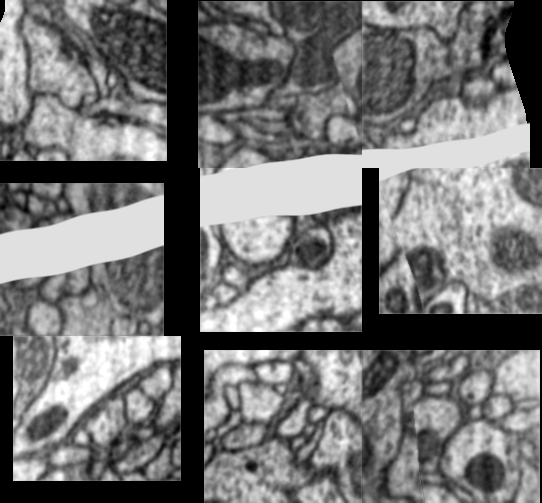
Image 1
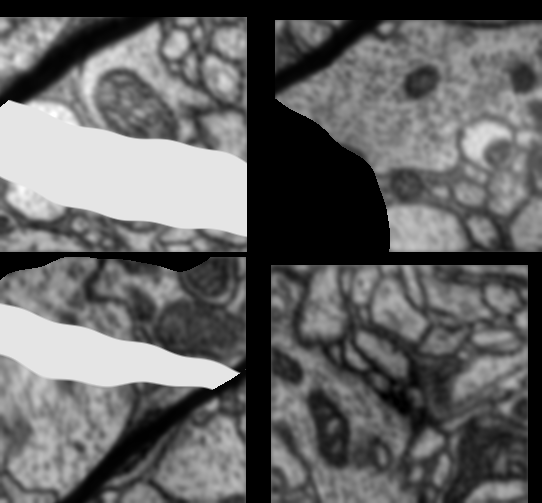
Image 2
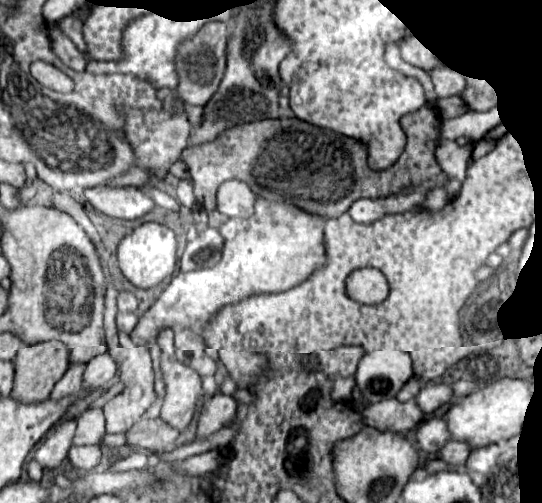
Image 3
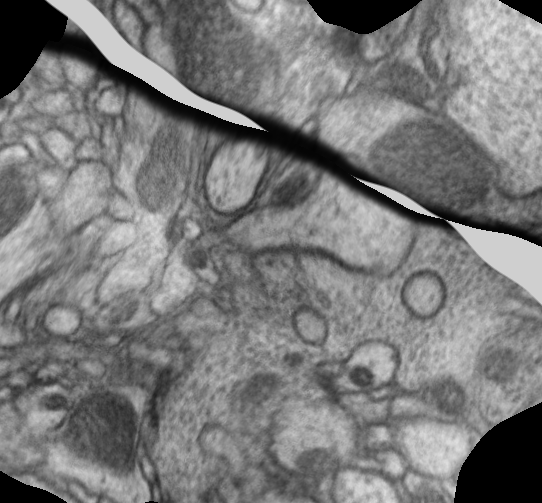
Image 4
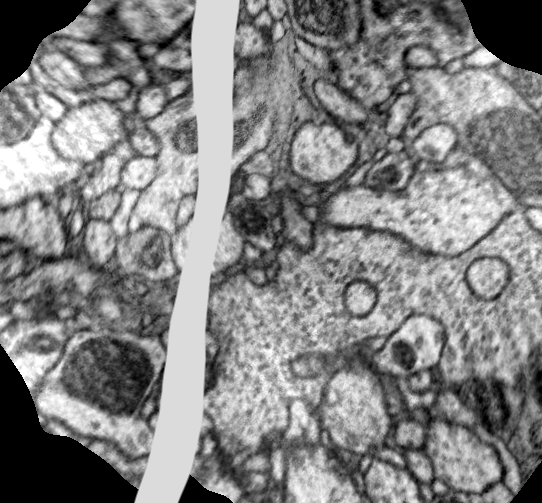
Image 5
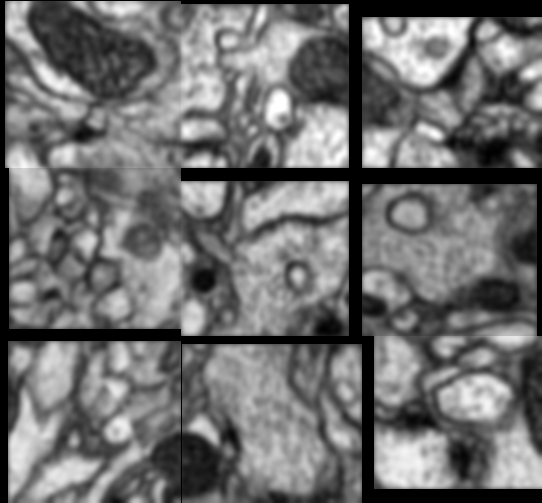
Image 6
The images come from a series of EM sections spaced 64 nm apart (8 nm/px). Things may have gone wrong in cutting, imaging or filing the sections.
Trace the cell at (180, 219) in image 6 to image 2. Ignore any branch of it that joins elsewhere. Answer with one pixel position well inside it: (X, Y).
(78, 224)

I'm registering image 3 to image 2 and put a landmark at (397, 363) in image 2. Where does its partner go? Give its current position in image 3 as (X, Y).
(210, 440)

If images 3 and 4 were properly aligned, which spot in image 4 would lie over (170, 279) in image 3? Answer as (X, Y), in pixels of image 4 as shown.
(243, 212)

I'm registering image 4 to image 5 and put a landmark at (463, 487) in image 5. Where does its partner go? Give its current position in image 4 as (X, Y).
(432, 470)

